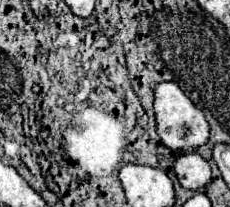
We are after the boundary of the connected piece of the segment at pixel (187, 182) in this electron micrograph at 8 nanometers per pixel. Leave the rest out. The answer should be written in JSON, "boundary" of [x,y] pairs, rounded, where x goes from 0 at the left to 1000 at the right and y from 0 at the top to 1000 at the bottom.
{"boundary":[[[817,725],[765,763],[757,831],[809,918],[878,918],[922,860],[913,792],[843,725]]]}

